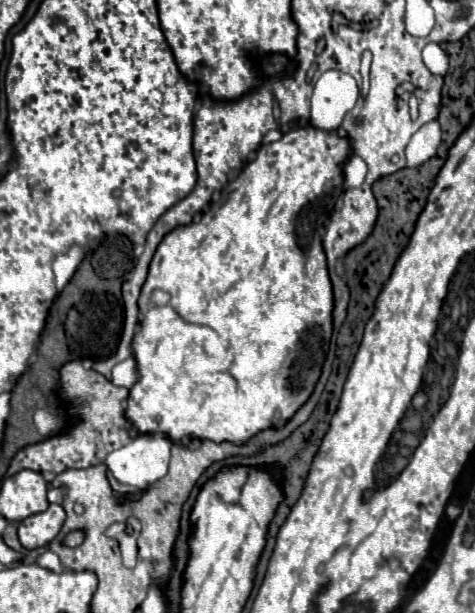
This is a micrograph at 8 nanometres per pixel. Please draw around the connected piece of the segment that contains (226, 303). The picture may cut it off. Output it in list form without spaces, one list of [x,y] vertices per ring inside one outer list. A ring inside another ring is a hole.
[[[294,126],[290,132],[284,132],[278,142],[260,146],[256,158],[240,170],[238,178],[230,182],[222,190],[222,198],[212,202],[208,210],[204,210],[198,222],[190,222],[186,226],[178,226],[164,236],[160,242],[152,262],[148,278],[142,286],[142,294],[138,300],[138,308],[142,312],[142,322],[138,332],[134,334],[134,358],[138,364],[140,378],[130,388],[126,420],[138,430],[138,434],[154,434],[160,432],[170,438],[170,442],[178,444],[182,438],[200,438],[212,442],[232,442],[244,444],[254,438],[258,432],[268,428],[282,428],[312,396],[318,378],[322,374],[322,366],[328,354],[330,338],[332,338],[332,310],[334,310],[334,294],[332,282],[326,266],[326,252],[322,246],[322,238],[318,226],[324,226],[328,212],[336,206],[338,196],[342,194],[342,162],[348,154],[348,140],[334,132],[322,132],[314,126]],[[154,292],[168,294],[166,304],[156,304],[152,300]]]

